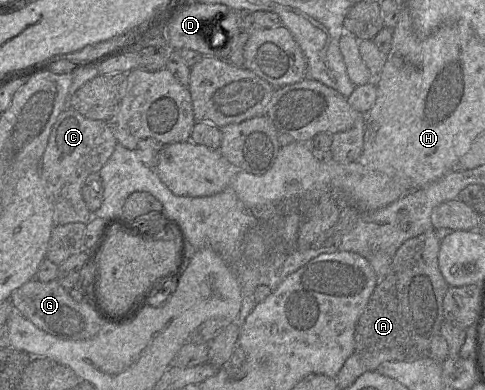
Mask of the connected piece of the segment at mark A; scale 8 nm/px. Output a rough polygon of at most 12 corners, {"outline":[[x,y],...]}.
{"outline":[[435,229],[406,240],[354,332],[367,371],[427,356],[450,287]]}

